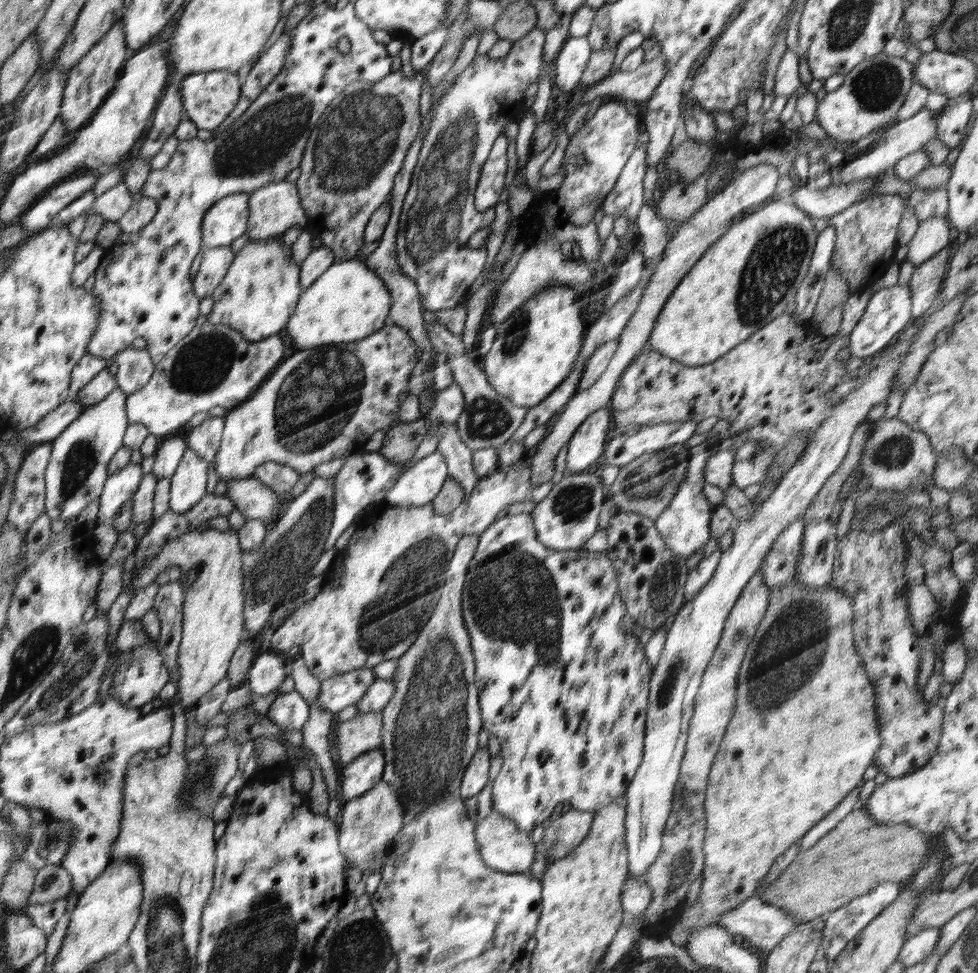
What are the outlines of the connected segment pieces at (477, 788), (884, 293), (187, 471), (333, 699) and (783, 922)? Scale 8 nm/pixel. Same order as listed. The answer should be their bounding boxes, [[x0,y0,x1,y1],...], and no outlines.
[[458,729,492,801],[848,284,912,359],[170,447,208,513],[317,668,374,715],[717,895,802,952]]

